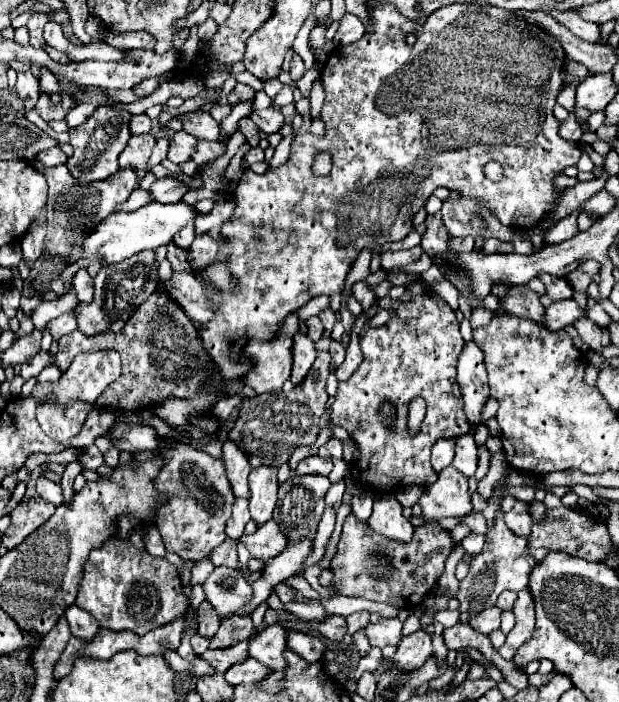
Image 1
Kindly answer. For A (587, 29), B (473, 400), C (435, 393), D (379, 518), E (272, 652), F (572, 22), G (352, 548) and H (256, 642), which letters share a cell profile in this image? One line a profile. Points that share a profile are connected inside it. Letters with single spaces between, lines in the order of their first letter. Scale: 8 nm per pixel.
A F
B
C
D
E H
G

